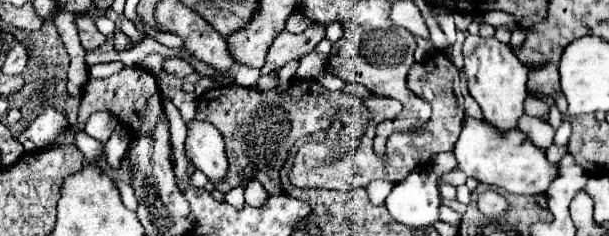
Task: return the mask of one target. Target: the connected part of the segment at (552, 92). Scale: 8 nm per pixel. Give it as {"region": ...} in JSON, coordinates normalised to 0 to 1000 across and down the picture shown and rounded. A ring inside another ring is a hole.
{"region":[[[901,271],[888,297],[872,292],[867,322],[865,373],[874,390],[903,403],[916,466],[923,483],[931,475],[933,441],[920,377],[918,305],[911,275]]]}

